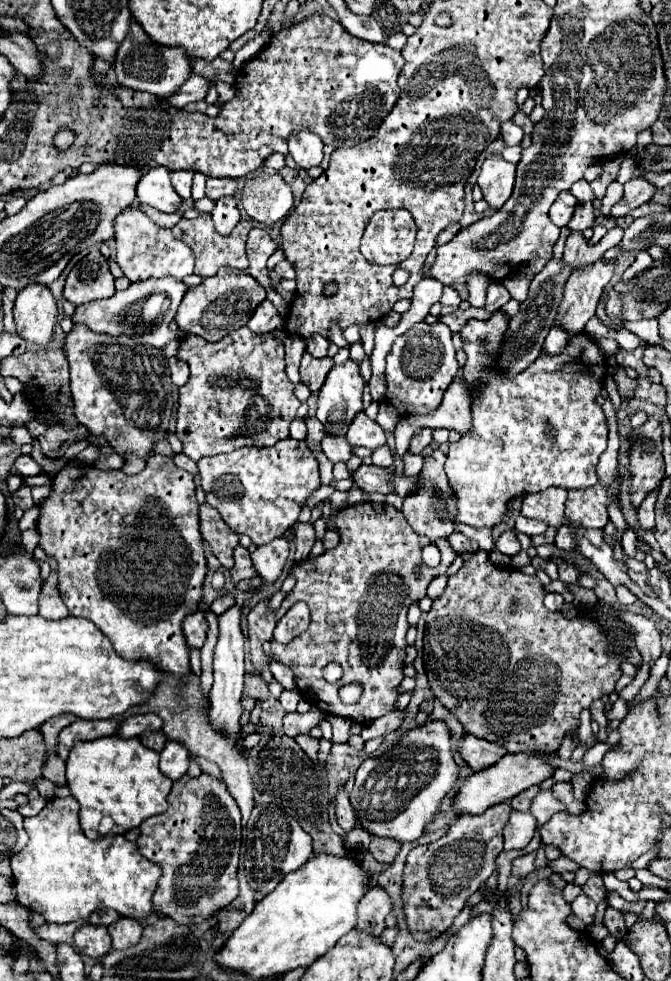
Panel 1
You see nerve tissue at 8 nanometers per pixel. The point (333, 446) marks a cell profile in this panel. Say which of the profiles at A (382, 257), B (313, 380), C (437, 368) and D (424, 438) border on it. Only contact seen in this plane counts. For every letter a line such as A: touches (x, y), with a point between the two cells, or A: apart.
A: apart
B: apart
C: apart
D: apart

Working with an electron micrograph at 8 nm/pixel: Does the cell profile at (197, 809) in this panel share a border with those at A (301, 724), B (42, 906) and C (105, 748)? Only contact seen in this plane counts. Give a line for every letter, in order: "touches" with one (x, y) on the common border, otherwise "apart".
A: apart
B: touches (158, 878)
C: touches (163, 811)

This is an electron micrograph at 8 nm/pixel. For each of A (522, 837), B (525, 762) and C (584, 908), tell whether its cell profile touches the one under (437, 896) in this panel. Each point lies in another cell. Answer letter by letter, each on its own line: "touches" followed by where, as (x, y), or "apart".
A: touches (503, 829)
B: touches (484, 810)
C: apart

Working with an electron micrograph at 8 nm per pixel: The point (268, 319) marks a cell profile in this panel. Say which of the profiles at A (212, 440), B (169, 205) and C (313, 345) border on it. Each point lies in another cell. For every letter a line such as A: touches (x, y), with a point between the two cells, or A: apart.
A: touches (257, 332)
B: apart
C: apart

